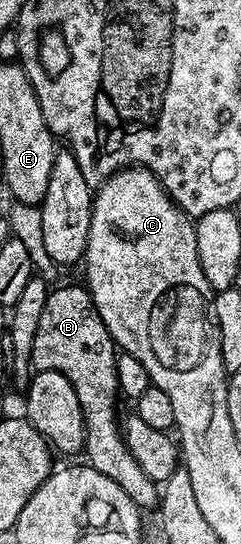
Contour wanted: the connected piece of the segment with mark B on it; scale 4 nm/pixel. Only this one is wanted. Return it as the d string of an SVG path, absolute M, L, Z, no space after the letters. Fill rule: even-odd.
M81 284L60 286L50 289L46 296L34 347L31 349L32 369L59 372L71 380L71 388L75 388L75 396L79 396L85 417L83 454L89 457L86 458L88 465L103 472L103 476L115 480L115 484L119 484L119 488L123 488L123 492L127 492L127 496L131 496L139 508L156 507L159 502L158 483L151 481L147 472L139 468L135 456L131 456L117 414L118 347L107 332L107 324L103 324L103 316L99 316L99 308L95 308L95 300L88 289Z

